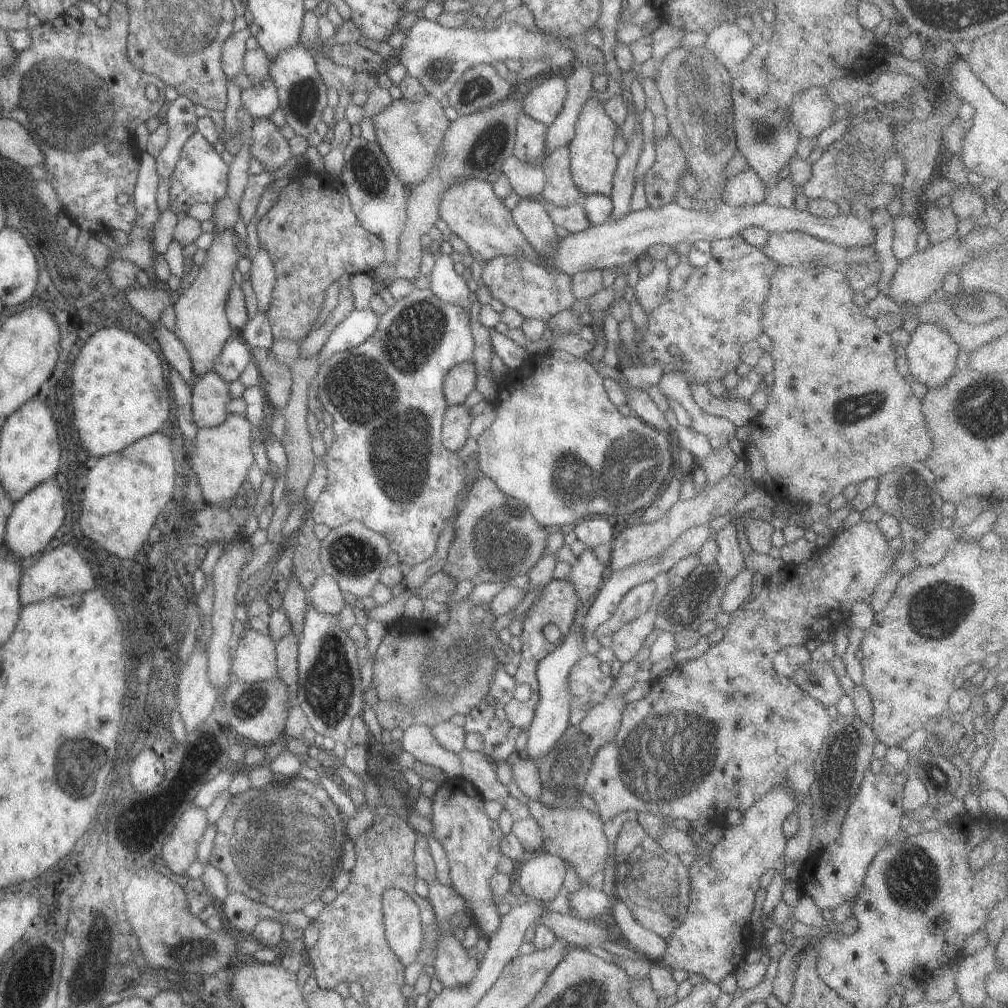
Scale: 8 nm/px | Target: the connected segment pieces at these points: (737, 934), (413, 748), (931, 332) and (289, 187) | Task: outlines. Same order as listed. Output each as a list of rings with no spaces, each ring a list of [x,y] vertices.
[[[787,787],[770,788],[758,801],[755,801],[747,810],[742,812],[739,822],[729,825],[722,830],[722,838],[719,839],[711,850],[695,854],[691,865],[688,867],[688,904],[683,920],[666,936],[666,947],[663,951],[660,963],[670,969],[683,969],[691,973],[701,974],[705,981],[716,984],[724,976],[732,973],[734,968],[743,962],[741,956],[747,950],[747,944],[739,940],[745,930],[741,930],[745,922],[750,918],[750,912],[754,905],[756,890],[760,888],[760,876],[769,869],[783,866],[782,852],[787,839],[782,833],[784,818],[794,812],[798,804]]]
[[[421,722],[409,725],[402,731],[399,746],[421,764],[438,768],[446,778],[461,777],[462,768],[458,756],[441,748],[434,741],[427,725]]]
[[[918,323],[910,333],[909,343],[905,346],[908,374],[914,382],[920,382],[927,389],[942,387],[943,383],[957,371],[955,357],[958,346],[951,340],[948,332],[940,325],[933,323]]]
[[[305,172],[290,178],[279,191],[273,206],[259,217],[256,225],[259,248],[270,256],[275,273],[270,303],[265,312],[273,339],[301,341],[312,330],[322,305],[322,294],[333,281],[337,281],[341,274],[352,277],[357,273],[369,273],[384,259],[381,241],[357,222],[342,182],[327,178],[327,174],[317,174],[314,176],[315,188],[309,188],[301,181],[303,174]]]

